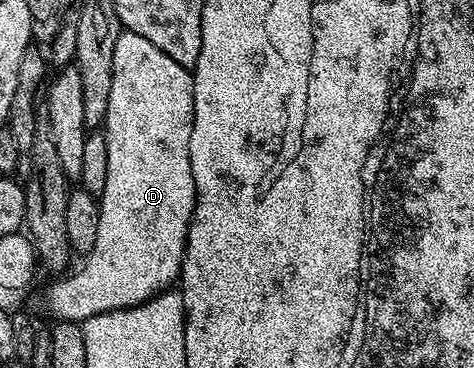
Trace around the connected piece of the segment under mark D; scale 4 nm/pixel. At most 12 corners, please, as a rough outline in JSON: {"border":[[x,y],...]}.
{"border":[[114,43],[98,239],[44,305],[83,323],[177,284],[192,75]]}

